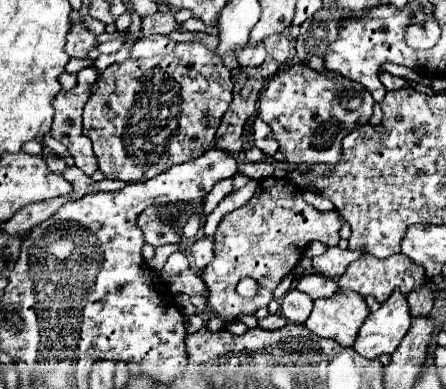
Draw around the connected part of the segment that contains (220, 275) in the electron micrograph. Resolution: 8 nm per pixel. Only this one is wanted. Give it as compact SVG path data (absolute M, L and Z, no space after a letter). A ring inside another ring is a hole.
M265 177L259 181L259 185L261 189L251 201L247 201L247 205L227 213L221 219L213 235L215 257L203 271L203 281L211 293L207 303L225 319L239 313L251 315L259 307L267 307L267 303L273 299L273 291L301 261L311 241L323 241L329 247L339 243L337 231L343 223L335 211L317 211L313 205L305 203L301 189L289 179ZM241 277L253 277L259 283L259 293L253 299L243 299L235 293L235 285Z

